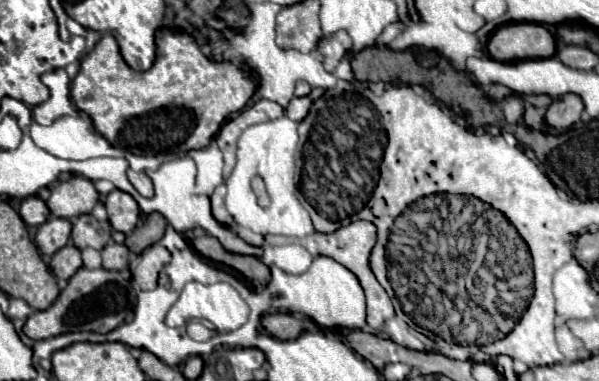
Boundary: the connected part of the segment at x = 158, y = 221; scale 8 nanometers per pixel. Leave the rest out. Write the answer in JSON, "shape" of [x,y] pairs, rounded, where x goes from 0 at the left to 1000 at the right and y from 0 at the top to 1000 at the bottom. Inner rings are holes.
{"shape":[[[250,559],[234,596],[227,596],[217,617],[210,617],[207,643],[224,664],[237,664],[244,648],[270,627],[274,601],[277,601],[277,575],[267,559]]]}

